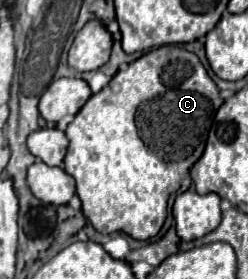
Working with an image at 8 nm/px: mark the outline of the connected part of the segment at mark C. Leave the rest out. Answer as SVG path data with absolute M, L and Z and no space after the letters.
M178 45L144 53L84 103L66 127L70 147L64 171L76 179L82 211L98 233L124 231L132 239L158 235L168 215L168 197L202 157L212 119L222 103L200 59Z

